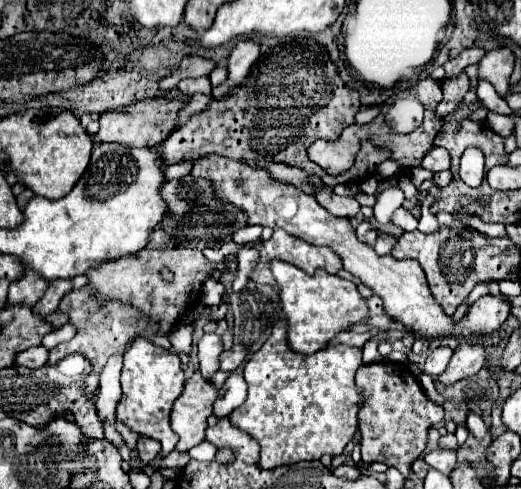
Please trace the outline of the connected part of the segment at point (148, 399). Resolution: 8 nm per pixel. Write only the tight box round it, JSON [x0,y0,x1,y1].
[117,337,185,457]

